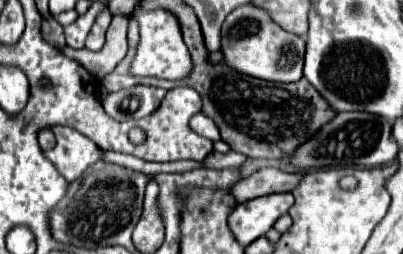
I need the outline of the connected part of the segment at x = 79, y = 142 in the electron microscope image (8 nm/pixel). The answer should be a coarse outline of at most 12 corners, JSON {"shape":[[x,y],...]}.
{"shape":[[51,126],[61,152],[47,158],[69,182],[103,162],[103,150],[77,130]]}

